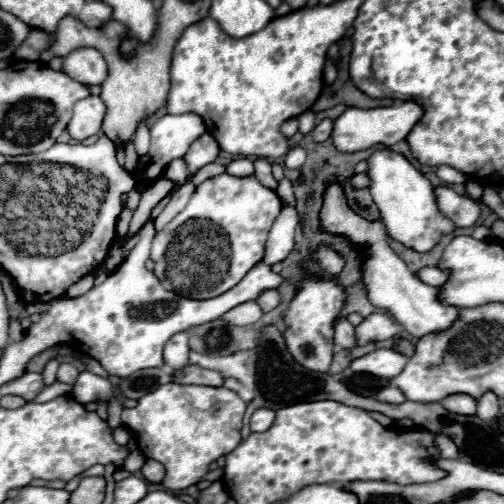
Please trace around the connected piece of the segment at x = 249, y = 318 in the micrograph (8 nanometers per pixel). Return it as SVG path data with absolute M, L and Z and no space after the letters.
M248 301L248 303L240 303L236 307L232 307L232 311L226 311L222 315L224 321L232 323L232 325L252 325L262 317L262 309L258 307L256 301Z

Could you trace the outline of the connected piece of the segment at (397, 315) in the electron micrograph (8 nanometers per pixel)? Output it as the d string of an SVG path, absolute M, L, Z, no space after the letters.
M334 183L326 189L320 219L328 231L346 235L352 243L368 245L368 249L364 251L364 265L362 265L364 283L368 289L368 299L372 301L374 307L388 311L410 335L420 339L420 337L430 335L430 333L448 331L448 327L452 327L452 323L456 323L456 319L460 315L460 307L452 307L452 305L442 303L440 301L440 289L422 283L418 279L418 275L414 275L406 267L406 263L390 249L390 245L386 241L384 223L382 221L368 221L364 215L360 215L346 201L342 187L338 183Z

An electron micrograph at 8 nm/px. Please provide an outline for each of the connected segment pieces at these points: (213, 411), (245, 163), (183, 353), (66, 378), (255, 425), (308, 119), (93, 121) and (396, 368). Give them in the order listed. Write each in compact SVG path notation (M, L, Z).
M166 383L138 399L134 409L124 409L122 425L132 433L146 457L164 465L164 489L180 491L198 483L208 473L212 461L238 447L244 411L246 403L226 387Z
M236 159L228 165L228 173L238 175L238 177L250 177L254 175L254 165L250 159Z
M180 331L176 335L172 335L172 339L168 339L168 343L164 345L164 361L172 367L172 369L182 369L186 367L188 361L188 333Z
M60 363L56 379L62 381L62 383L74 383L76 377L78 377L78 373L80 373L80 371L78 371L72 363Z
M260 407L260 411L254 411L254 415L250 417L250 429L252 431L268 431L270 425L274 423L276 411Z
M304 111L304 115L300 115L298 121L300 121L300 133L306 135L306 133L310 133L314 129L316 115L314 115L314 111Z
M90 95L88 99L80 99L74 107L74 115L68 123L68 133L76 141L84 141L90 135L102 133L102 119L106 115L106 105L100 97Z
M376 349L376 351L352 361L350 369L354 373L370 373L374 377L392 379L404 369L406 361L408 361L408 357L394 349Z

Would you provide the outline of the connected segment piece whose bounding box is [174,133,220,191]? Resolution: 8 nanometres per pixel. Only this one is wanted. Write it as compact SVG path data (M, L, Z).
M204 133L200 139L196 139L196 141L192 143L192 147L188 149L188 153L184 155L184 161L186 161L186 165L188 165L186 181L178 183L174 191L178 191L184 183L188 183L190 177L192 177L198 169L202 169L202 167L208 165L208 163L214 163L216 157L218 157L218 153L220 153L220 147L218 147L216 139L212 139L212 135Z

